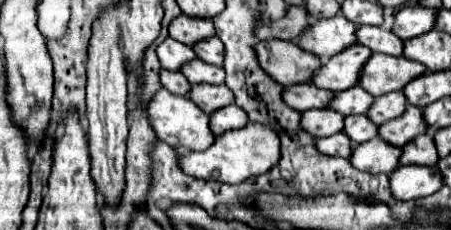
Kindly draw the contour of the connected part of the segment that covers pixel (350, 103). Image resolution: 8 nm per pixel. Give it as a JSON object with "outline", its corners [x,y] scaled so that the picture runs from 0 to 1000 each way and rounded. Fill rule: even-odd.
{"outline":[[[792,370],[769,396],[752,396],[738,448],[729,448],[729,474],[743,474],[761,500],[778,500],[778,483],[818,483],[827,439],[831,422],[818,413],[800,370]]]}

